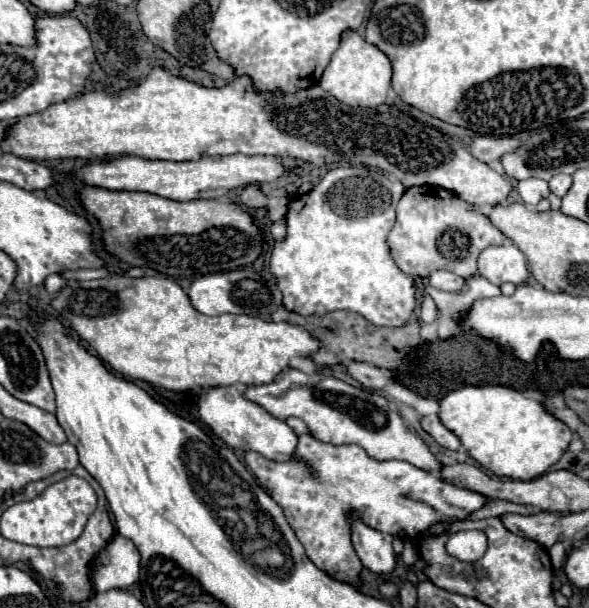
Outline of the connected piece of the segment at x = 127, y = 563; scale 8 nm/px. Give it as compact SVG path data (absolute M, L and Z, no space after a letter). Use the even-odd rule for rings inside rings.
M115 534L93 560L91 582L95 592L129 588L135 584L139 580L139 560L141 554L135 544L129 538Z

